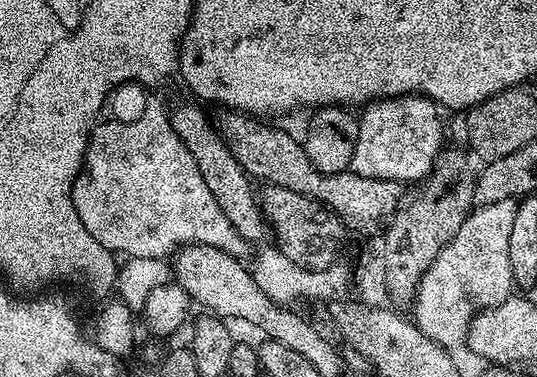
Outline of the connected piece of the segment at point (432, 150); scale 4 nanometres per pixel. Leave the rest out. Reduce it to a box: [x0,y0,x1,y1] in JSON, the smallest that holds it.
[351,95,442,185]

